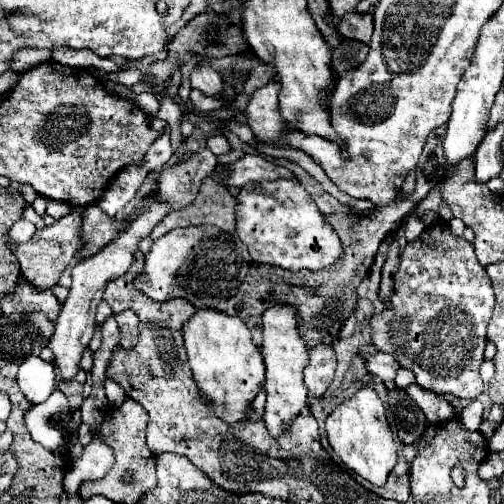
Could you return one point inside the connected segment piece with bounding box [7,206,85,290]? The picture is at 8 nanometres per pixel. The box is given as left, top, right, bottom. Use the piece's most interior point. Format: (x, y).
(43, 261)

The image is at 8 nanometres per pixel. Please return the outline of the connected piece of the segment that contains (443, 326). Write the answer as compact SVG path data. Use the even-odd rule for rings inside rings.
M435 224L423 230L419 238L405 246L399 270L393 274L395 292L389 306L371 318L373 344L393 354L399 364L417 376L417 384L439 394L453 394L457 398L475 400L483 392L479 366L485 350L485 328L491 320L495 294L485 268L475 258L473 244L465 238L455 238L447 224Z

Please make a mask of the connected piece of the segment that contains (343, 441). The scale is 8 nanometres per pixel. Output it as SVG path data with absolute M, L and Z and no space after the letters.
M363 386L355 392L349 400L339 404L325 422L327 438L331 448L339 454L345 466L355 470L359 476L367 478L369 482L383 486L389 472L397 462L397 446L393 442L393 434L385 416L383 402L379 400L377 392L371 386Z

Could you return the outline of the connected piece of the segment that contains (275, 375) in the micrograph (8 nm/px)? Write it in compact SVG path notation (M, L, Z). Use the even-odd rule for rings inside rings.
M271 304L263 312L263 358L265 358L265 422L271 436L279 436L285 422L295 418L307 406L307 388L303 382L303 370L307 366L309 348L303 344L303 338L297 328L297 308L291 304Z

